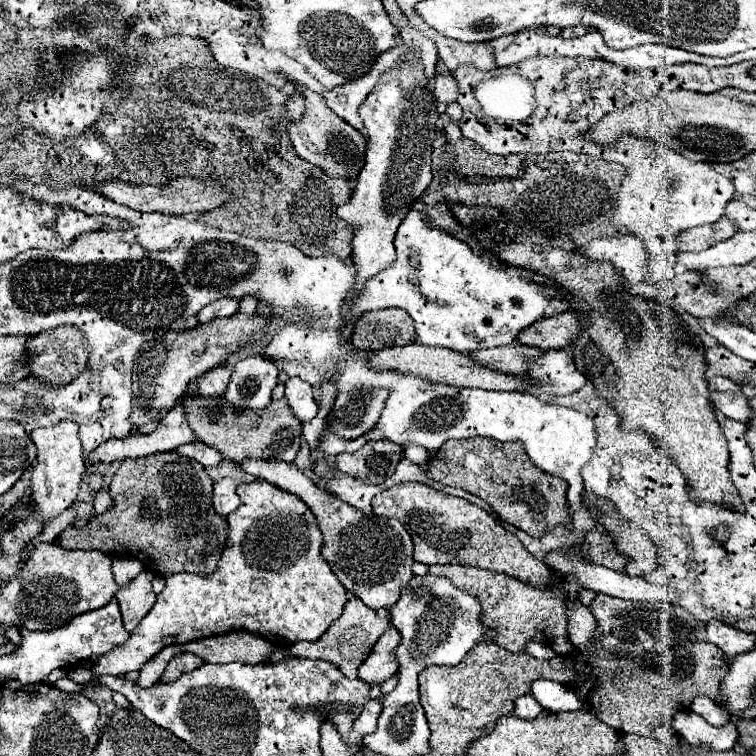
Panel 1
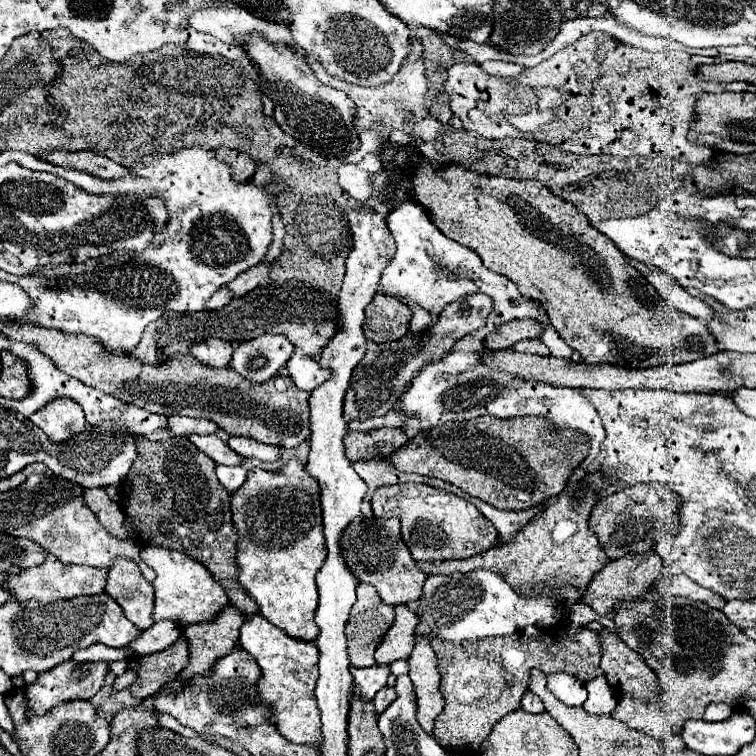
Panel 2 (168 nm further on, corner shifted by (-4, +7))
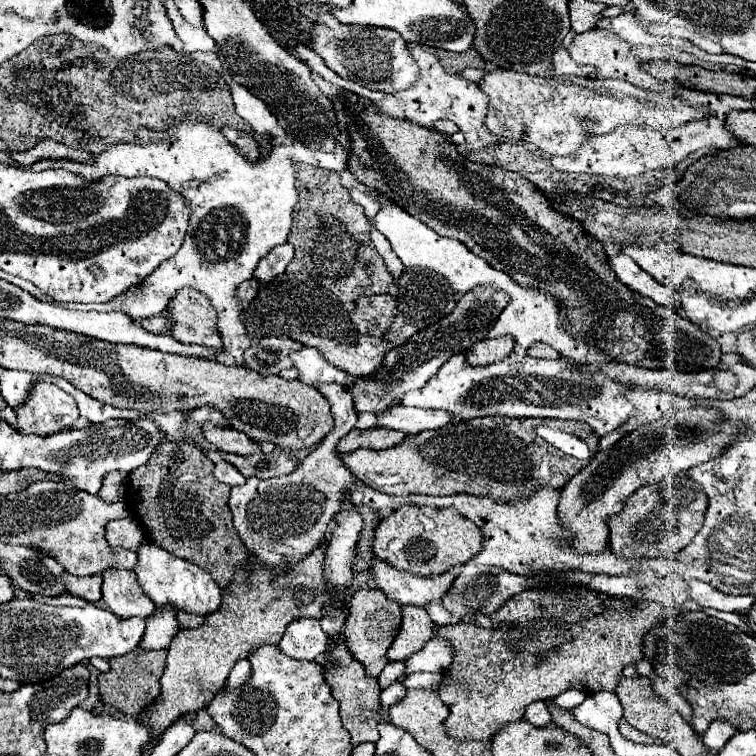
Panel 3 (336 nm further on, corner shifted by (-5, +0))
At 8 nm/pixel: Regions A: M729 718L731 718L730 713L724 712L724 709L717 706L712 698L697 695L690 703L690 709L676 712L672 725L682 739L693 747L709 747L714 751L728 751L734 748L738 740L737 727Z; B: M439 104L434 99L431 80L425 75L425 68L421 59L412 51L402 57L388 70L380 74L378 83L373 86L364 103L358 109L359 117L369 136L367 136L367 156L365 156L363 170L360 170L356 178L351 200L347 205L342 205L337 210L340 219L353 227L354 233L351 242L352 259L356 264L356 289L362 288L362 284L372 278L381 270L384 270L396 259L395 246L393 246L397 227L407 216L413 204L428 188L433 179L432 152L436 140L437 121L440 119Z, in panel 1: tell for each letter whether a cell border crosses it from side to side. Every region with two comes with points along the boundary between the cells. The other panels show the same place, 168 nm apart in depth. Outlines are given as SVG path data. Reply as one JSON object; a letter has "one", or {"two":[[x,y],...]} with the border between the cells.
{"A":{"two":[[689,709],[692,709],[715,726],[730,721]]},"B":"one"}

